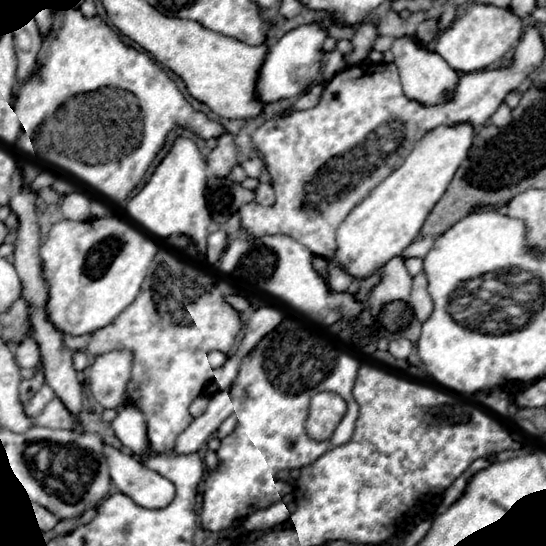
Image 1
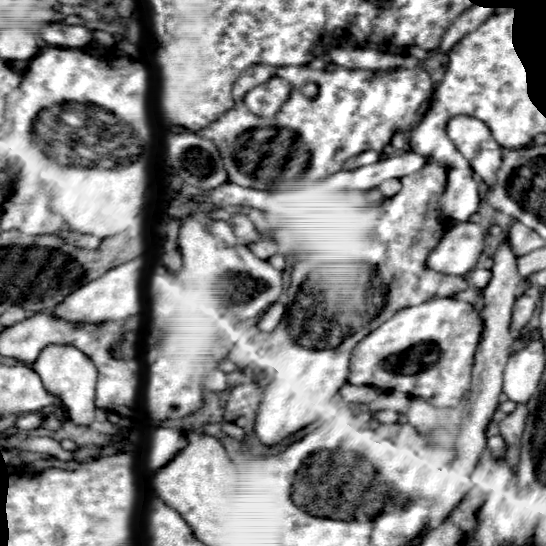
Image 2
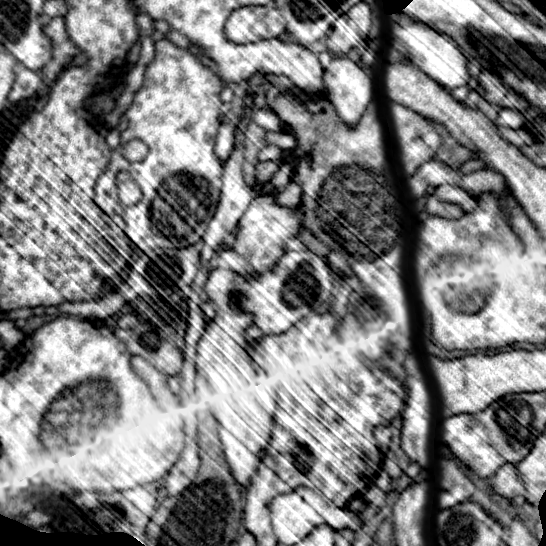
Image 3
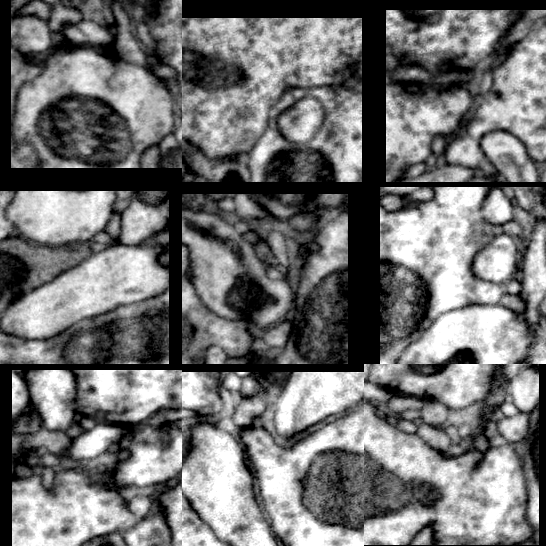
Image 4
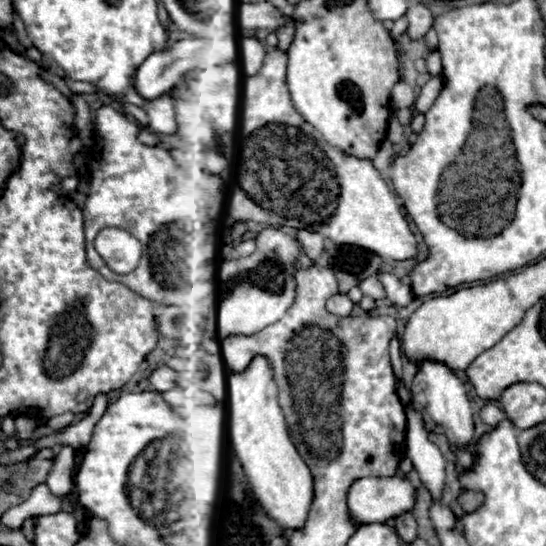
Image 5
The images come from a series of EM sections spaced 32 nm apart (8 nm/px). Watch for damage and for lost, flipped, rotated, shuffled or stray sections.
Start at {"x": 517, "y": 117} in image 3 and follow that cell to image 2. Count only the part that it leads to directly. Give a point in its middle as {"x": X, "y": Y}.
{"x": 498, "y": 448}

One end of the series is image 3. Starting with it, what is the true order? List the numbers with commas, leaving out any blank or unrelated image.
3, 2, 1, 4, 5

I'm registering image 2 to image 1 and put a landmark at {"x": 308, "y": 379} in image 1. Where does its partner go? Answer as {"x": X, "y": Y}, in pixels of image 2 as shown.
{"x": 270, "y": 136}

